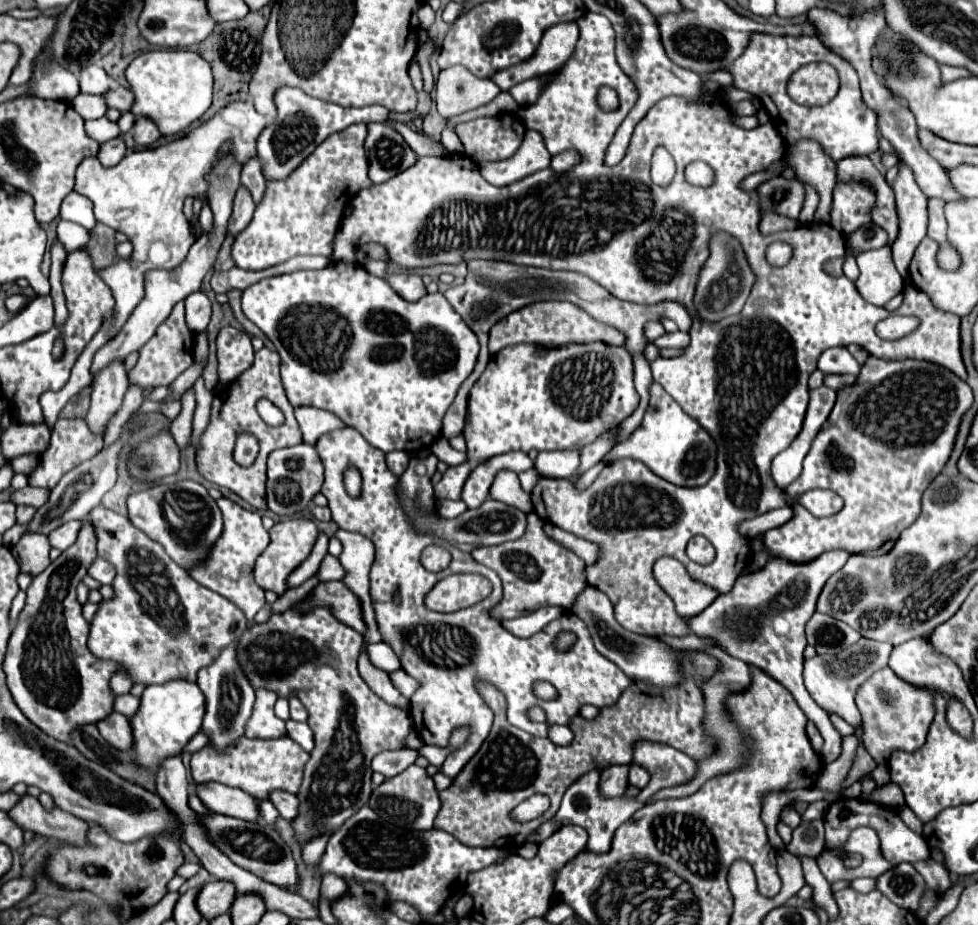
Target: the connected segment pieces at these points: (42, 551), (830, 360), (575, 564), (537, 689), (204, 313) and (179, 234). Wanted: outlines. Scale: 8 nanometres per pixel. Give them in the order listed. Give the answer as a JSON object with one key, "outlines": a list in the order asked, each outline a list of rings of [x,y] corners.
{"outlines":[[[[23,535],[17,545],[11,547],[11,553],[19,565],[19,573],[39,575],[51,565],[49,559],[49,539],[45,535]]],[[[833,347],[833,349],[827,349],[827,351],[821,353],[819,369],[823,373],[851,373],[851,375],[859,375],[861,365],[847,351],[847,347]]],[[[535,512],[527,514],[527,522],[525,535],[521,539],[495,547],[477,547],[471,553],[477,563],[493,569],[503,581],[503,599],[493,609],[493,617],[499,621],[521,617],[547,605],[557,605],[569,611],[587,587],[583,559],[551,539],[543,530],[544,521]]],[[[538,681],[533,686],[535,695],[543,700],[552,699],[552,688],[554,687],[545,681]]],[[[203,291],[191,293],[185,299],[185,311],[187,311],[187,323],[191,331],[201,333],[207,329],[211,317],[211,301]]],[[[233,101],[177,141],[125,155],[121,163],[109,169],[105,169],[97,159],[83,159],[83,163],[77,167],[73,191],[93,201],[95,219],[99,223],[105,223],[111,229],[129,235],[129,241],[133,243],[133,255],[128,261],[98,270],[99,276],[113,289],[117,305],[111,317],[103,321],[101,329],[79,355],[67,385],[57,393],[47,391],[45,395],[41,395],[45,425],[51,431],[67,401],[91,383],[89,367],[93,353],[121,331],[127,317],[145,297],[145,273],[153,269],[175,269],[187,257],[191,245],[195,243],[195,235],[187,229],[187,219],[183,219],[185,197],[197,197],[207,193],[205,175],[211,173],[211,169],[215,167],[219,151],[225,143],[229,143],[227,151],[237,163],[245,165],[249,159],[253,159],[257,155],[257,137],[265,127],[265,117],[255,111],[251,101]]]]}

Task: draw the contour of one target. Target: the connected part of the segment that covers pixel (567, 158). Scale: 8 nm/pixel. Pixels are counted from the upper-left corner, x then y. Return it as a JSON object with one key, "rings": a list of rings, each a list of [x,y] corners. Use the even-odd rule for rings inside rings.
{"rings":[[[563,151],[551,159],[553,171],[569,171],[569,167],[577,165],[581,161],[581,155],[577,151]]]}

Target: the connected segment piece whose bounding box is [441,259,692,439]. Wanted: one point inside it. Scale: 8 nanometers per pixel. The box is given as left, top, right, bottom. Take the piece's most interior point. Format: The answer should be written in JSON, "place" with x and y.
{"place":[492,289]}

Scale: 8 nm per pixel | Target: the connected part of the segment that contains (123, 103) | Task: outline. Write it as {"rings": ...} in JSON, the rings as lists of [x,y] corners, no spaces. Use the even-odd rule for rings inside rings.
{"rings":[[[115,87],[113,91],[109,91],[109,95],[105,95],[105,99],[107,99],[109,107],[119,109],[121,113],[131,111],[131,107],[133,107],[133,91],[129,91],[125,87]]]}

